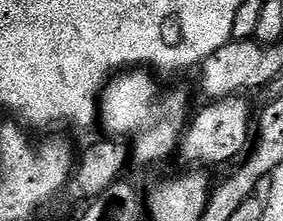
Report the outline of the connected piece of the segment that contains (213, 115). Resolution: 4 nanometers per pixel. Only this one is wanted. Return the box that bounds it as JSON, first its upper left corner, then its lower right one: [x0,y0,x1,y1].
[178,96,254,168]

